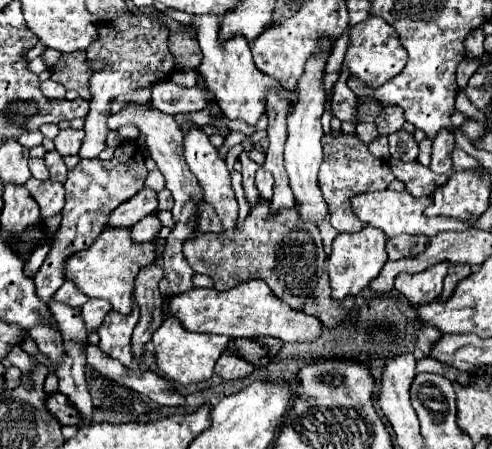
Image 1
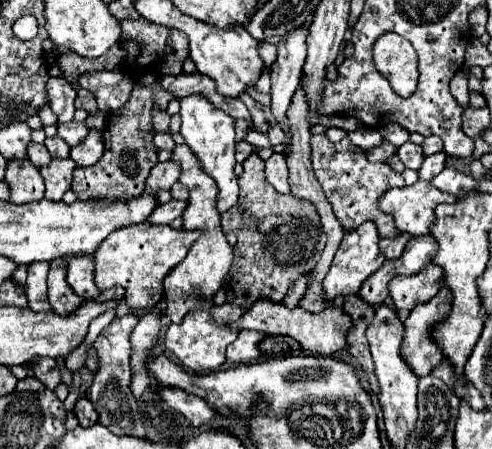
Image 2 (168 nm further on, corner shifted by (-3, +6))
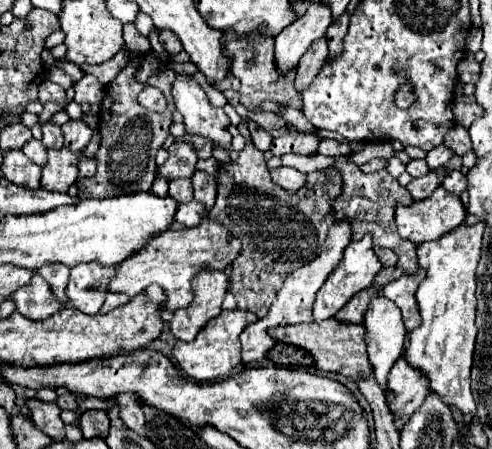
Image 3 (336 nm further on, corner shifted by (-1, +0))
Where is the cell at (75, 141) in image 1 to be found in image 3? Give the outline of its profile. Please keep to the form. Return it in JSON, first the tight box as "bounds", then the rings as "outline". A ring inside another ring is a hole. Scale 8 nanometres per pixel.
{"bounds":[62,120,92,152],"outline":[[[82,120],[66,122],[62,126],[62,132],[64,132],[64,146],[74,152],[80,152],[92,138],[92,130]]]}

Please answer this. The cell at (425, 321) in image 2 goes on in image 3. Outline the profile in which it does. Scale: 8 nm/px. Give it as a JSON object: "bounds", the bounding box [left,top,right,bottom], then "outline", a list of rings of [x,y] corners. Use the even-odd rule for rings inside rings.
{"bounds":[386,356,426,432],"outline":[[[400,356],[386,382],[386,402],[398,432],[402,432],[412,414],[420,410],[426,394],[426,380],[422,380],[422,376],[418,376],[418,372],[406,364],[404,356]]]}

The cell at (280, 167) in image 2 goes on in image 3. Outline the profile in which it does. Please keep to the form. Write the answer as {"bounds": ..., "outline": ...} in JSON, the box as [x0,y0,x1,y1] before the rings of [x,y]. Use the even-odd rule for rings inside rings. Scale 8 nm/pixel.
{"bounds":[270,166,306,192],"outline":[[[288,166],[274,168],[274,170],[270,170],[270,174],[272,174],[272,180],[278,186],[282,186],[282,188],[286,188],[290,192],[298,192],[306,184],[306,174],[294,170],[294,168],[288,168]]]}

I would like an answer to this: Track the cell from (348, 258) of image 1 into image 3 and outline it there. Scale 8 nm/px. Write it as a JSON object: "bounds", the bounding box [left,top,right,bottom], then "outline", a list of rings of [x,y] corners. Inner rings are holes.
{"bounds":[312,234,382,322],"outline":[[[366,234],[362,240],[358,242],[350,242],[348,248],[344,250],[344,258],[340,260],[338,268],[334,268],[334,272],[328,276],[328,280],[322,284],[322,288],[316,292],[316,302],[312,306],[312,312],[314,312],[314,320],[316,322],[322,322],[322,320],[328,320],[332,318],[356,292],[368,288],[374,280],[374,276],[382,270],[382,264],[378,260],[378,256],[374,256],[374,250],[372,250],[372,240],[370,236]]]}

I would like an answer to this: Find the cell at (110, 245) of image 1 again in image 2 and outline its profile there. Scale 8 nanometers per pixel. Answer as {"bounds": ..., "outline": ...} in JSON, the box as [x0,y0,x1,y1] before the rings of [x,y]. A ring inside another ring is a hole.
{"bounds":[94,222,200,310],"outline":[[[148,222],[114,230],[94,252],[96,286],[100,290],[122,286],[126,290],[124,300],[132,310],[154,308],[164,296],[164,276],[186,256],[188,246],[192,246],[198,236],[200,234],[196,232],[182,232],[170,226],[154,226]]]}

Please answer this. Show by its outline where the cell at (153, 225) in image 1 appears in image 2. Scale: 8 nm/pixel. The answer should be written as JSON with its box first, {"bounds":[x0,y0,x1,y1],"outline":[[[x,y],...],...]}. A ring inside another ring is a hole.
{"bounds":[148,200,188,224],"outline":[[[170,200],[168,204],[158,204],[156,210],[152,210],[152,214],[148,216],[150,224],[170,224],[174,218],[178,218],[184,210],[188,202],[178,202],[178,200]]]}

